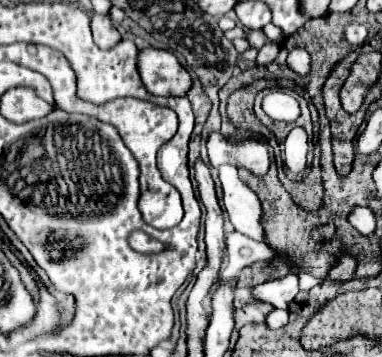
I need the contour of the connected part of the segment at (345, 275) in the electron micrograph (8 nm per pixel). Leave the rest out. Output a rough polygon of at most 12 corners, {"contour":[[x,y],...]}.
{"contour":[[344,252],[330,280],[342,282],[354,278],[356,260]]}

